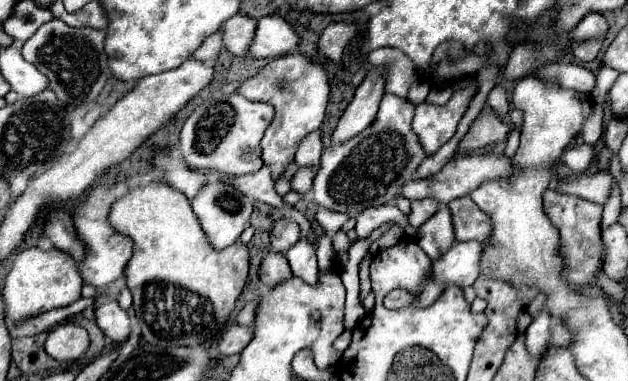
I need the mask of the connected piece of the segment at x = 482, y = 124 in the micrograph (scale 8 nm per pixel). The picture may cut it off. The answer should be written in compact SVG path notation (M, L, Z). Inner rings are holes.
M487 106L479 112L479 116L473 120L469 132L459 144L459 154L467 154L471 150L483 148L493 142L501 142L506 139L510 131L509 126L500 118L495 116L495 112Z

